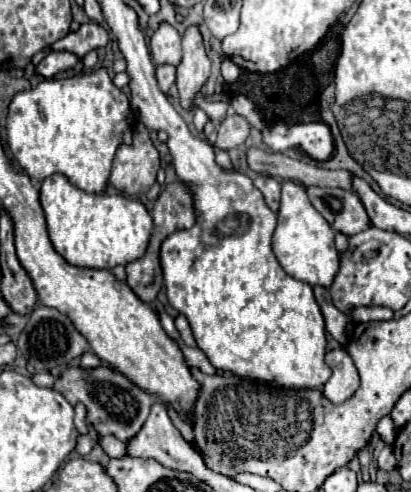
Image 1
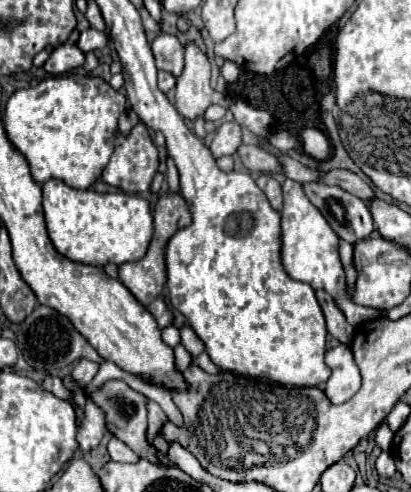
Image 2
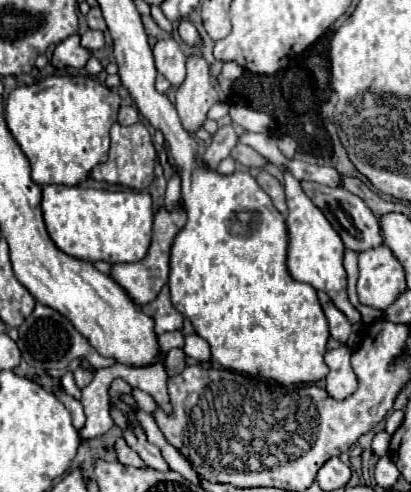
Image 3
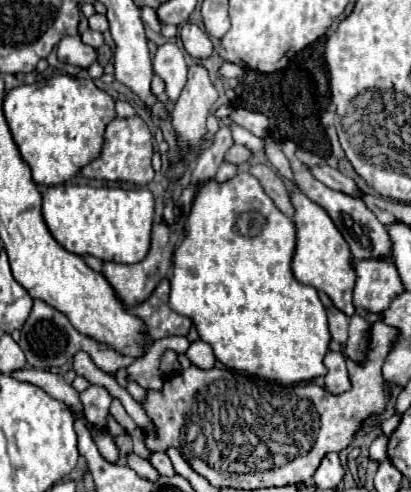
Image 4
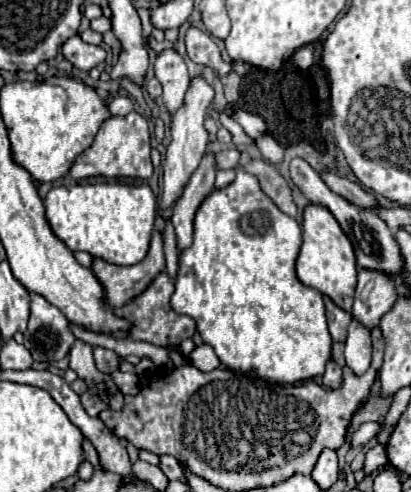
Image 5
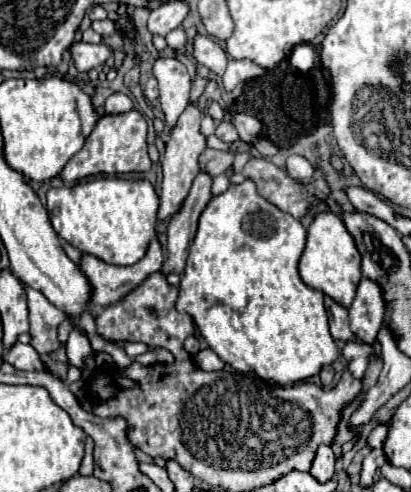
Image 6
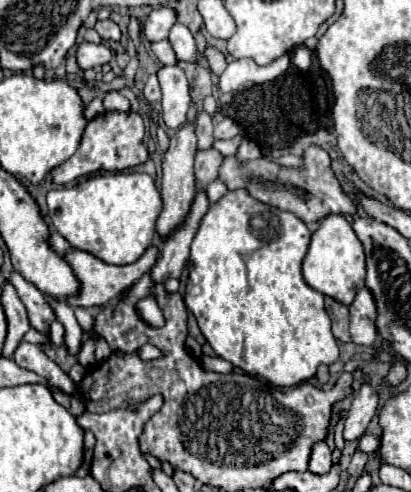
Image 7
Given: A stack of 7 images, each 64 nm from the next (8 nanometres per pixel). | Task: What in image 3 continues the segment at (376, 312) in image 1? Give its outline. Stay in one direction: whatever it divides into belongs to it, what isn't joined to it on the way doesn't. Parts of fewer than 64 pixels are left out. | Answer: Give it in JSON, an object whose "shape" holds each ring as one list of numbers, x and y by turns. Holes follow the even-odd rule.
{"shape":[[288,172,284,174,284,190,286,190,286,202,288,202,288,214,286,214,286,228,288,228,288,256,286,264,290,270,290,276,298,282,306,282,314,286,316,290,324,290,334,306,346,314,346,318,352,324,362,322,362,314,350,304,346,296,346,270,342,266,342,252,344,242,340,240,338,232,332,228,332,224,326,220,326,216,320,212,318,206,310,202,310,198,304,194,300,182,292,178]]}

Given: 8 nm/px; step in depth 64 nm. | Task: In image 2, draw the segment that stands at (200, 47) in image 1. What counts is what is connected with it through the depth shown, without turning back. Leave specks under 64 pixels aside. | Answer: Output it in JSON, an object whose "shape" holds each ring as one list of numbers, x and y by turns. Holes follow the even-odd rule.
{"shape":[[196,42,186,44,184,56,184,72,176,82,176,110,184,118,194,120,210,104,220,104,222,96,210,88,210,62]]}

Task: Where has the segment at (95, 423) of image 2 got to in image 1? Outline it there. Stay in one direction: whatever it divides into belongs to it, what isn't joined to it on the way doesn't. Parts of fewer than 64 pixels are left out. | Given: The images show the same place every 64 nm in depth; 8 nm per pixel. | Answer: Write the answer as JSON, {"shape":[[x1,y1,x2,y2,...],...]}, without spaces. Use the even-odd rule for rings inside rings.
{"shape":[[88,428,88,430,90,430,90,432,88,432,86,436,78,436,76,452,78,452,80,456,86,456,86,454,96,446,96,436,98,436,98,432,92,430,92,428]]}

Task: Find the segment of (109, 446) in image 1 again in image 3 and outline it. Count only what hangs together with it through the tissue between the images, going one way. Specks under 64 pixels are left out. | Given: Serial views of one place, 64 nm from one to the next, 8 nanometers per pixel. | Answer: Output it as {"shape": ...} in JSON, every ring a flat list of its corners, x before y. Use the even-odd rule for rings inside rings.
{"shape":[[122,438,116,440,114,452,116,452,118,462,122,462,122,464,130,464,130,466,136,466,136,468,144,468,144,466,146,466,146,464,140,460,140,456,138,456,136,452,132,452,132,450,128,448,128,444,126,444]]}

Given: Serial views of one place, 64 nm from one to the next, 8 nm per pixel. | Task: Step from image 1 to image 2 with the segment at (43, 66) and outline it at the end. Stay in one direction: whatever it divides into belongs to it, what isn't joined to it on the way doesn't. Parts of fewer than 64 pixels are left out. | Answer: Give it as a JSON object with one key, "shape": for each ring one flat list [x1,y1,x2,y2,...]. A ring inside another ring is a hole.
{"shape":[[76,30,76,34,72,34,68,38,68,42,54,48,54,52,50,54,50,58,44,64,44,70,48,74,64,74,64,72,74,70,84,64,84,54,76,48,76,38,78,38,78,30]]}

